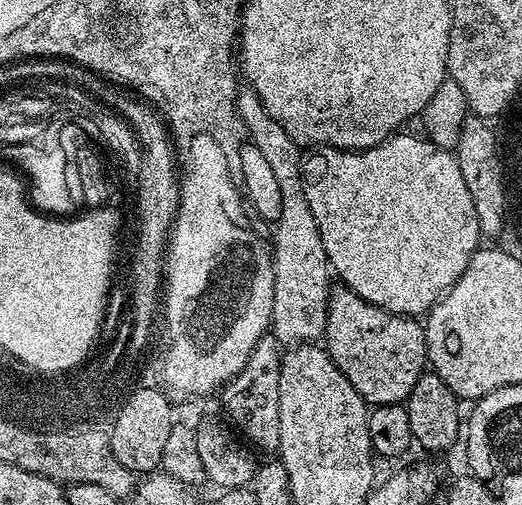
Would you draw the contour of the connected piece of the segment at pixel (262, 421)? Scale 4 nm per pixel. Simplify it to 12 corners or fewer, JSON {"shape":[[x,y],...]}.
{"shape":[[268,332],[220,391],[247,443],[280,444],[278,339]]}

